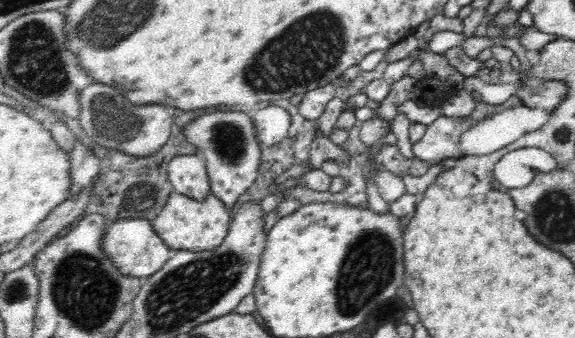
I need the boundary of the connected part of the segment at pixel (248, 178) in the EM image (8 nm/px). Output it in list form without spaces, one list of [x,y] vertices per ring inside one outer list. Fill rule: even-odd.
[[[214,110],[192,119],[184,128],[186,141],[198,149],[198,154],[205,160],[207,176],[214,193],[224,205],[231,208],[242,194],[253,187],[258,177],[262,147],[257,138],[253,118],[246,112]]]

